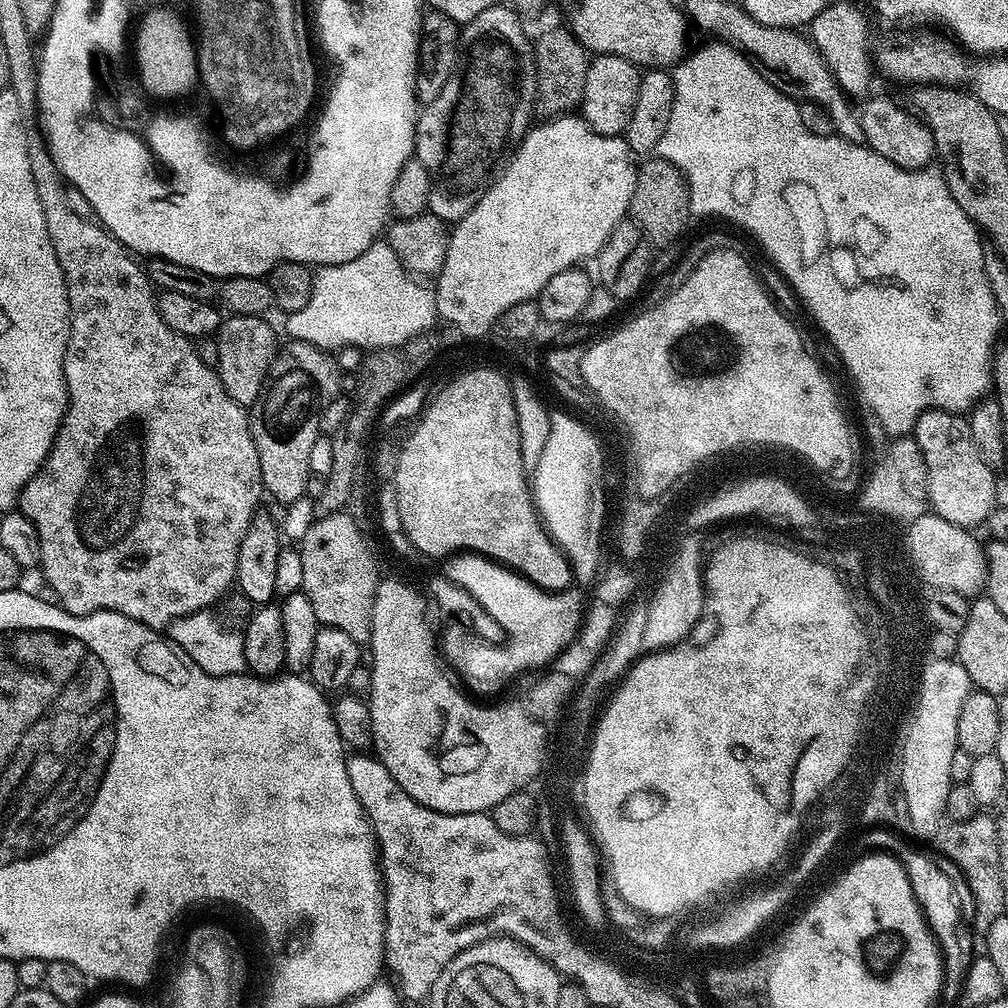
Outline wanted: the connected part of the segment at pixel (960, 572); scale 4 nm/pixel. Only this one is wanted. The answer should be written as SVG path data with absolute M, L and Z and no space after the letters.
M920 516L909 526L906 535L906 552L915 575L929 588L954 590L969 598L975 597L984 587L986 560L981 541L976 541L972 535L969 529L960 528L954 522L946 522L946 518L941 516Z

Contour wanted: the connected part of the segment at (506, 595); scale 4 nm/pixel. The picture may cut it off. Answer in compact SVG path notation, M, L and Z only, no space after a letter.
M495 561L488 566L488 586L502 586L502 600L522 600L522 618L530 620L528 628L524 626L522 636L513 636L502 645L491 645L474 639L471 635L462 636L454 632L446 638L446 654L460 674L465 684L478 694L492 694L502 689L510 680L514 679L522 670L530 670L534 667L546 665L554 656L558 655L567 645L568 647L577 639L586 615L587 602L585 596L574 591L574 588L549 592L538 587L532 581L526 579L520 573Z

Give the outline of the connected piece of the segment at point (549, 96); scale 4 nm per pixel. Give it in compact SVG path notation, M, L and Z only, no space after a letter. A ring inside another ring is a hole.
M567 27L548 28L534 40L536 62L536 102L534 105L541 117L555 118L573 111L581 103L586 90L586 70L590 63L590 53L576 40Z

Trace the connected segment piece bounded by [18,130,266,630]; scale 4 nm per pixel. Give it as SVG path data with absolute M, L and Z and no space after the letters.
M29 131L28 149L34 184L38 186L42 212L46 214L46 230L50 234L54 254L58 254L58 262L62 266L68 291L70 319L64 355L68 408L64 411L60 429L48 457L44 459L44 465L34 473L20 492L18 511L34 524L34 530L38 530L40 539L38 568L47 587L56 591L55 599L60 607L75 616L89 616L95 612L117 612L134 622L144 624L147 628L164 630L183 616L211 609L212 603L228 587L233 587L238 566L238 546L242 546L242 538L246 538L246 530L250 530L250 522L255 518L266 496L262 470L258 466L258 450L252 437L250 416L245 405L234 402L234 398L226 394L226 386L222 386L220 381L220 373L215 368L206 366L202 358L198 358L196 344L188 337L170 330L170 326L162 322L162 314L156 305L158 292L149 273L145 269L143 272L135 264L137 261L130 255L128 249L118 243L95 219L87 215L79 216L68 205L68 196L64 193L66 181L53 162L48 145L39 131Z

